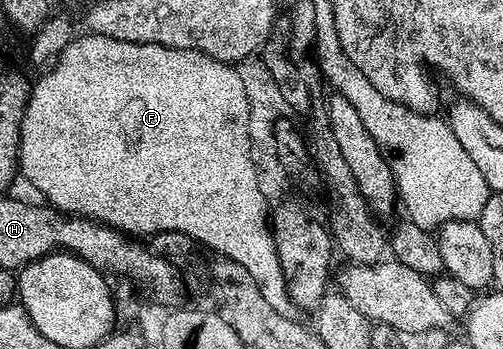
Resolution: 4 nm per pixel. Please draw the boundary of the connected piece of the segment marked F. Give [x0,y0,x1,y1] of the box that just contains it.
[18,34,296,317]

